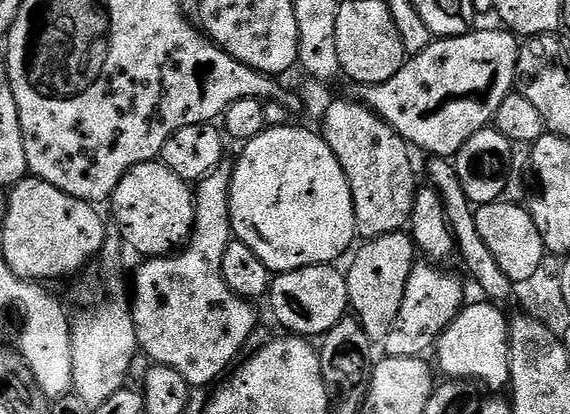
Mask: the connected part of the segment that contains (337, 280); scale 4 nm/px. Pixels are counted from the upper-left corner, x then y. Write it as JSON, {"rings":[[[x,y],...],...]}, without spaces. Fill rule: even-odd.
{"rings":[[[318,264],[317,266],[305,266],[301,270],[289,270],[278,273],[271,281],[271,312],[275,315],[277,323],[288,333],[304,338],[321,338],[337,322],[341,322],[348,315],[351,299],[347,289],[347,278],[342,271],[338,272],[335,264]]]}

